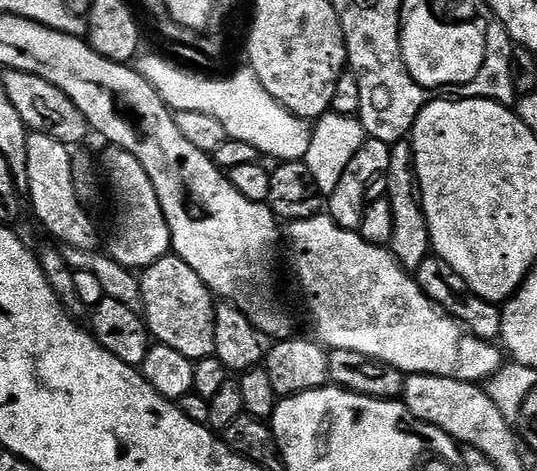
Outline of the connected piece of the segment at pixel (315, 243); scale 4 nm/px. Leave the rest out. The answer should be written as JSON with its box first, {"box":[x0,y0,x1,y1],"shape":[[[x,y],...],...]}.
{"box":[286,214,501,382],"shape":[[[327,214],[291,221],[286,228],[286,248],[287,244],[292,255],[292,272],[300,283],[312,328],[316,331],[315,339],[329,349],[358,350],[358,354],[378,358],[405,374],[487,382],[501,371],[501,349],[495,343],[465,334],[464,325],[421,290],[415,275],[405,272],[387,247],[366,242],[359,231],[340,228]]]}

